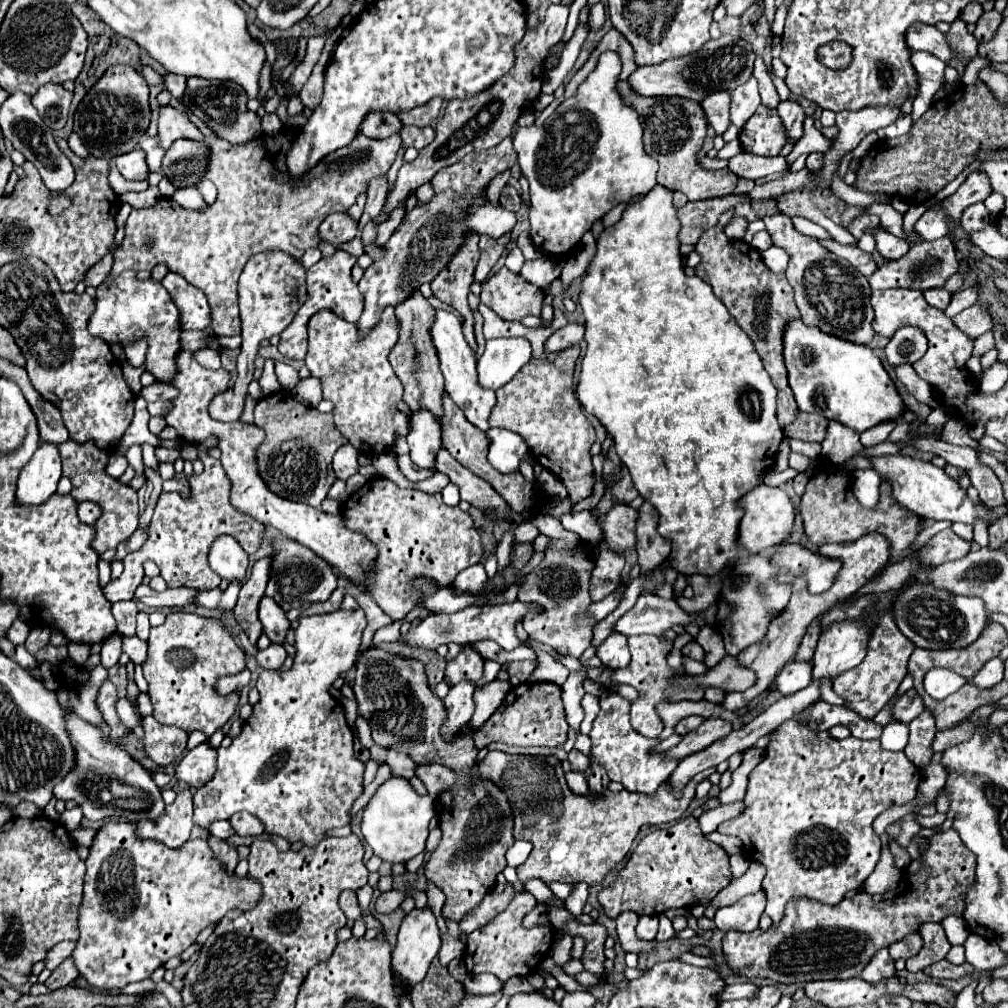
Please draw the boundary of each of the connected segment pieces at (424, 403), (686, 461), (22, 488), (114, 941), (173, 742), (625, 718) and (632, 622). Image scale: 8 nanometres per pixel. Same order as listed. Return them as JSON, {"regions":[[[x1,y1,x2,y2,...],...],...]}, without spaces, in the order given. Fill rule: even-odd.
{"regions":[[[414,293,410,299,396,305,396,319,400,321,400,337,392,353,388,355,388,361,404,385,404,401,412,409,412,413,420,409,428,409,436,417,436,421,440,421,444,377,440,373,440,359,436,357,436,347,432,345,432,337,430,337,434,309,420,293]],[[656,185,640,203,626,209,622,219,616,225,602,231,602,235,598,239,598,253,592,259,592,263,584,275,582,293,580,293,580,305,582,305,584,317,586,317,588,349,582,359,582,373,580,373,576,391,578,391,578,399,580,399,582,407,586,409,586,413,594,415,606,427,606,431,612,435,614,449,616,449,620,461,628,467,632,483,638,489,640,497,644,497,644,501,650,501,656,507,656,511,660,515,658,533,662,537,670,539,670,543,672,543,672,551,670,551,672,569,676,569,682,575,700,573,706,577,716,577,716,575,722,575,728,567,732,567,724,575,722,589,718,595,718,601,732,605,732,613,722,621,722,627,718,627,718,629,724,639,728,655,738,655,742,649,750,647,752,643,760,643,766,637,770,621,784,611,784,605,788,605,790,593,792,593,792,585,780,585,774,579,776,573,780,573,780,569,772,567,768,557,748,553,744,547,738,545,738,525,744,515,744,509,738,505,738,501,748,491,752,491,752,487,760,485,764,471,768,471,774,465,774,461,776,461,774,455,776,455,778,445,784,435,776,421,776,389,774,389,752,341,740,329,740,325,734,321,734,317,728,313,728,309,722,305,722,301,718,297,714,297,712,289,708,289,708,283,704,283,702,279,686,277,682,255,678,251,678,231,680,231,680,221,676,217,676,209,672,207,672,193,662,185],[736,577,746,577,744,585,734,587,732,583]],[[42,443,18,477,16,503,24,507,42,505,56,493,60,477,62,465,58,447,54,443]],[[114,821,114,823,108,823,104,827,98,829,96,833,96,839,94,839,94,845,90,847,90,857,86,861,86,877,84,877,84,901,80,905,80,939,78,939,78,945,72,953,72,959,80,971,80,975,92,985,92,987,98,987,98,989,104,989,104,991,110,991,110,989,122,989,126,987,128,983,136,983,136,981,144,981,144,979,150,979,152,973,162,967,168,959,172,957,178,957,182,951,186,951,198,937,198,933,202,929,206,929,208,925,216,925,220,923,220,919,232,911,232,909,240,909,240,911,248,911,248,909,254,909,258,903,260,903,260,897,262,897,262,885,244,875,244,877,236,877,236,873,228,875,226,873,226,867,222,865,220,859,214,857,212,849,208,847,208,843,204,839,194,839,194,841,186,841,180,849,168,849,164,847,160,841,142,841,136,837,136,827,132,823,122,823,122,821]],[[144,717,144,747,152,761,158,765,170,765,178,755,184,753,188,733,184,729,170,729,160,725,154,717]],[[606,691,600,697,600,713,594,719,594,727,590,733,592,739,592,759,600,761,608,771,610,781,618,781,628,791,651,795,653,788,658,788,677,768,679,761,668,761,662,753,650,755,650,747,658,745,658,739,648,739,636,733,630,725,630,701,620,697,618,693]],[[646,593,640,595,636,605,612,625,612,631,624,633,626,637,650,633,664,639,662,631,670,629,672,625,690,625,692,621,692,614,684,613,676,601,666,601]]]}

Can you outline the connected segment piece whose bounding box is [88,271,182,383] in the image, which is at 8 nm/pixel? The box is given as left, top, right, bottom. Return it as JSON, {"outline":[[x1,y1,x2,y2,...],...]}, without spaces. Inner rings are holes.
{"outline":[[124,271,120,277,110,277,96,287,96,309,88,321,88,333,100,337,108,345,128,345,136,339,148,339,144,371,150,371,156,381,170,383,176,375,176,353,180,347,180,313,160,281,140,281,136,271]]}

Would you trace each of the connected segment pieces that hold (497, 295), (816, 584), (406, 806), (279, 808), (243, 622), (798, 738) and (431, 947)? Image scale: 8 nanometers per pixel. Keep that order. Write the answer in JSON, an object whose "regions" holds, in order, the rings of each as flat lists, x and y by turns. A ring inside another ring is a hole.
{"regions":[[[508,267,496,271,484,285,480,301,502,319,522,321,526,315,540,315,544,291,528,283]],[[782,543,778,547,778,553,772,557,772,565,788,571,782,573,778,581,792,583,796,577,804,577,808,581,810,593,824,593,832,585,832,579,840,569,840,561,826,559,794,543]],[[392,777,374,793,364,809,362,835,372,847,374,855,388,863,406,863,424,851,428,839,428,823,436,815,436,799,420,797,406,779]],[[346,593,340,609,328,615,302,617,296,629,296,659,290,671,262,671,258,677,260,701,248,721,244,721,242,733,232,741,228,749,218,749,218,765,214,777,194,793,194,825,210,829,214,821,230,819,238,811,250,811,256,815,268,833,280,835,288,841,302,841,304,845,316,845,328,829,350,823,350,807,362,793,364,765,354,757,352,731,344,717,344,707,330,695,332,683,348,669,352,669,356,653,362,643,362,631,366,629,366,615,356,599]],[[270,557,256,561,252,569,252,577,242,585,238,603,234,609,234,617,240,623,240,627,246,631,252,645,256,645,258,637,262,635,262,625,258,619,258,605,260,605,260,597,264,597,268,575,270,575]],[[792,719,782,723,764,751,762,761,748,775,746,811,732,821,720,825,720,833,736,835,742,839,742,853,750,861,766,865,768,875,762,883,766,893,766,915,778,925,784,915,784,907,792,897,808,897,826,905,836,905,844,899,846,891,858,889,874,871,880,859,880,837,874,833,874,819,894,805,906,805,916,797,918,783,922,779,920,769,898,751,886,751,880,747,880,739,832,739,828,731,812,731,804,721]],[[426,907,424,911,420,911,420,909,410,911,406,915,406,919,402,921,402,927,400,927,400,933,398,933,398,943,392,951,394,989,396,989,398,997,410,993,412,987,418,985,426,977,426,971,428,971,432,959,438,955,438,949,440,949,440,931,438,931,436,917,432,915,430,907]]]}

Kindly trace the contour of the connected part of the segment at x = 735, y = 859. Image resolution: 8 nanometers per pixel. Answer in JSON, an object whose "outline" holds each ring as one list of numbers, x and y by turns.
{"outline":[[738,853,738,855,732,855,732,857,730,857,730,867,732,867,732,875,734,875,734,877,744,875,744,873,746,873,746,869,748,869,748,865,750,865,750,861,748,861,742,853]]}

